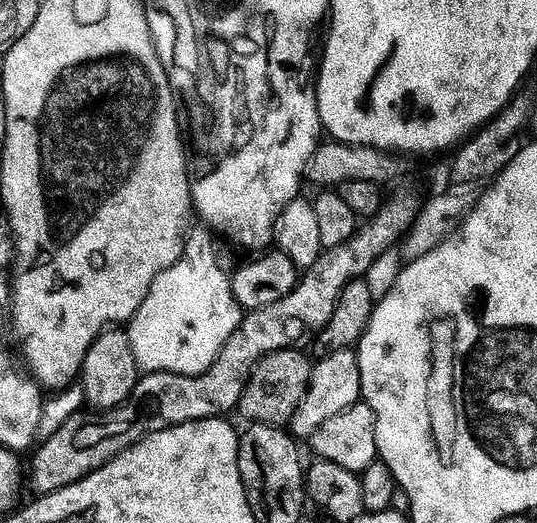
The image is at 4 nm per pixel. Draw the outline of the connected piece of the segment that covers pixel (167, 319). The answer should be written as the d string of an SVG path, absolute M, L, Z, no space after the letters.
M195 229L188 234L187 244L177 265L165 269L165 273L161 273L157 281L153 281L149 297L145 297L141 309L137 309L130 321L129 334L133 345L133 357L137 357L140 372L164 371L174 375L205 373L215 364L221 349L225 349L225 341L233 337L233 333L243 321L244 312L233 297L228 272L223 272L223 267L219 264L219 255L215 252L216 240L210 230L202 230Z

